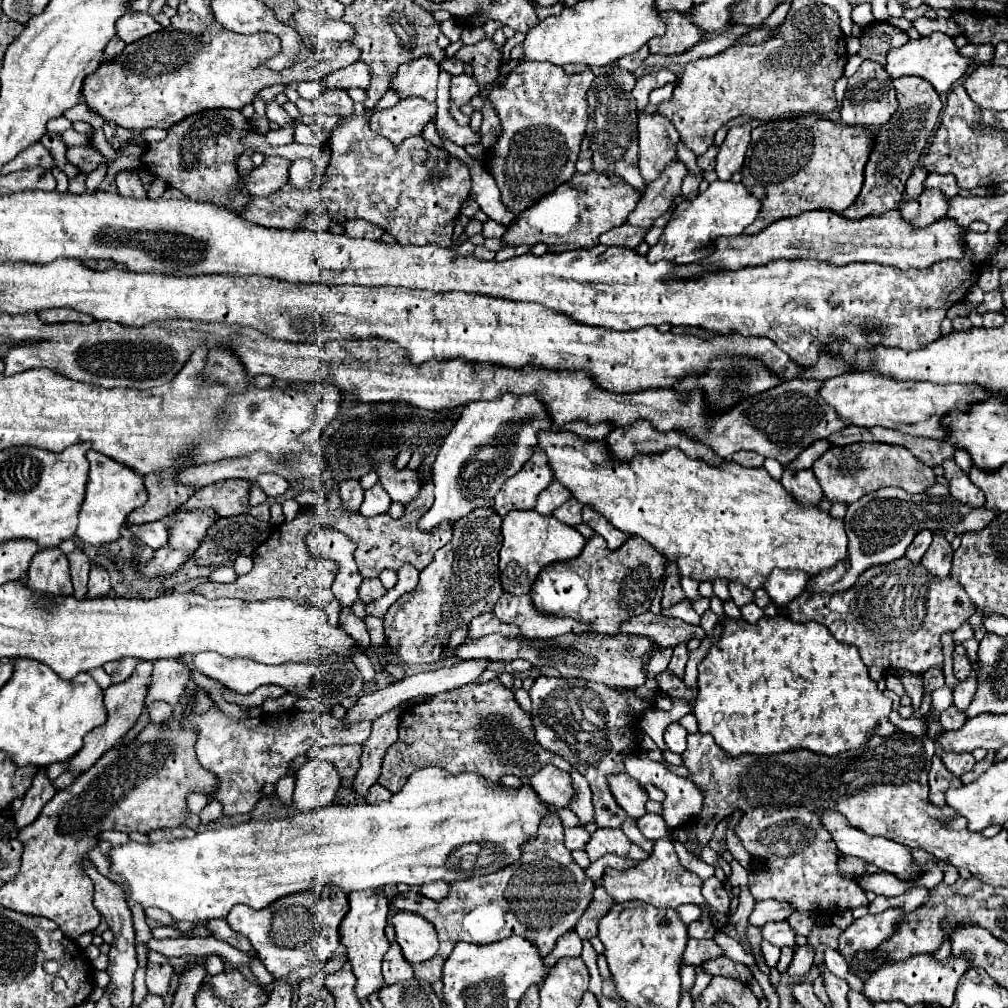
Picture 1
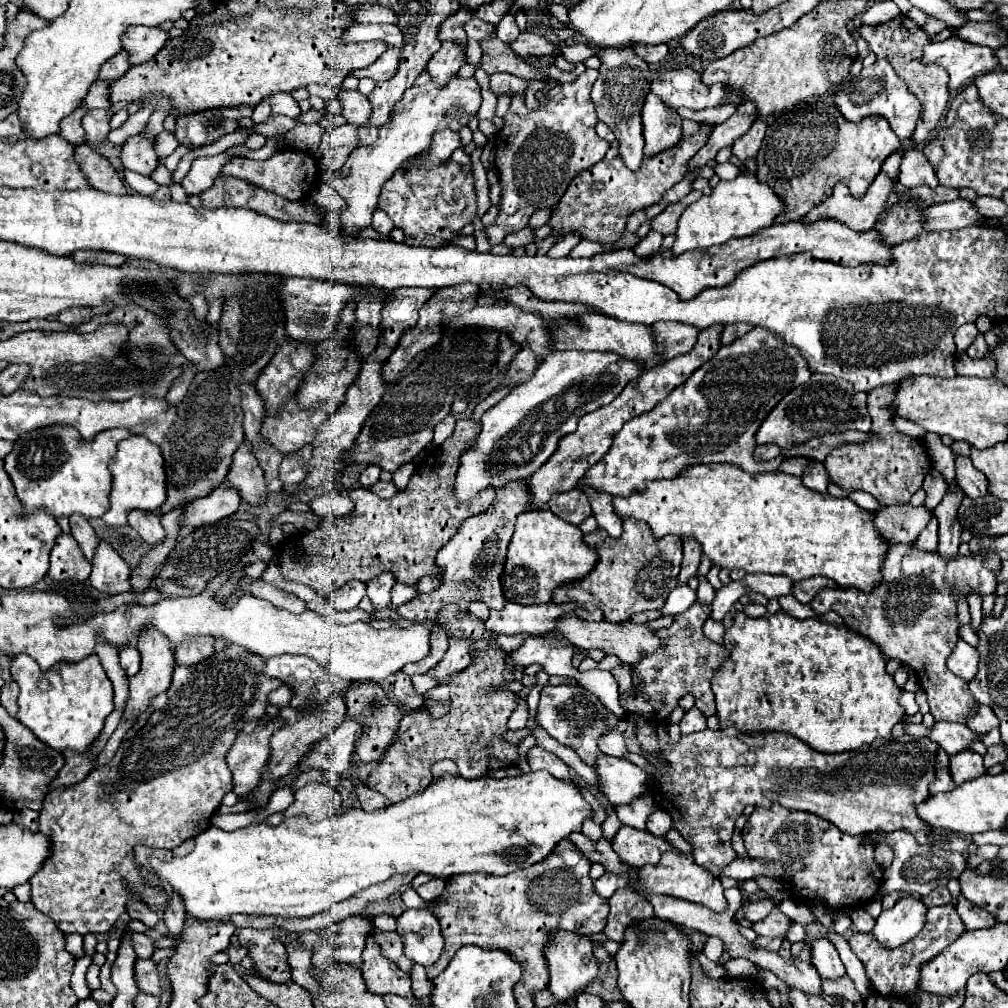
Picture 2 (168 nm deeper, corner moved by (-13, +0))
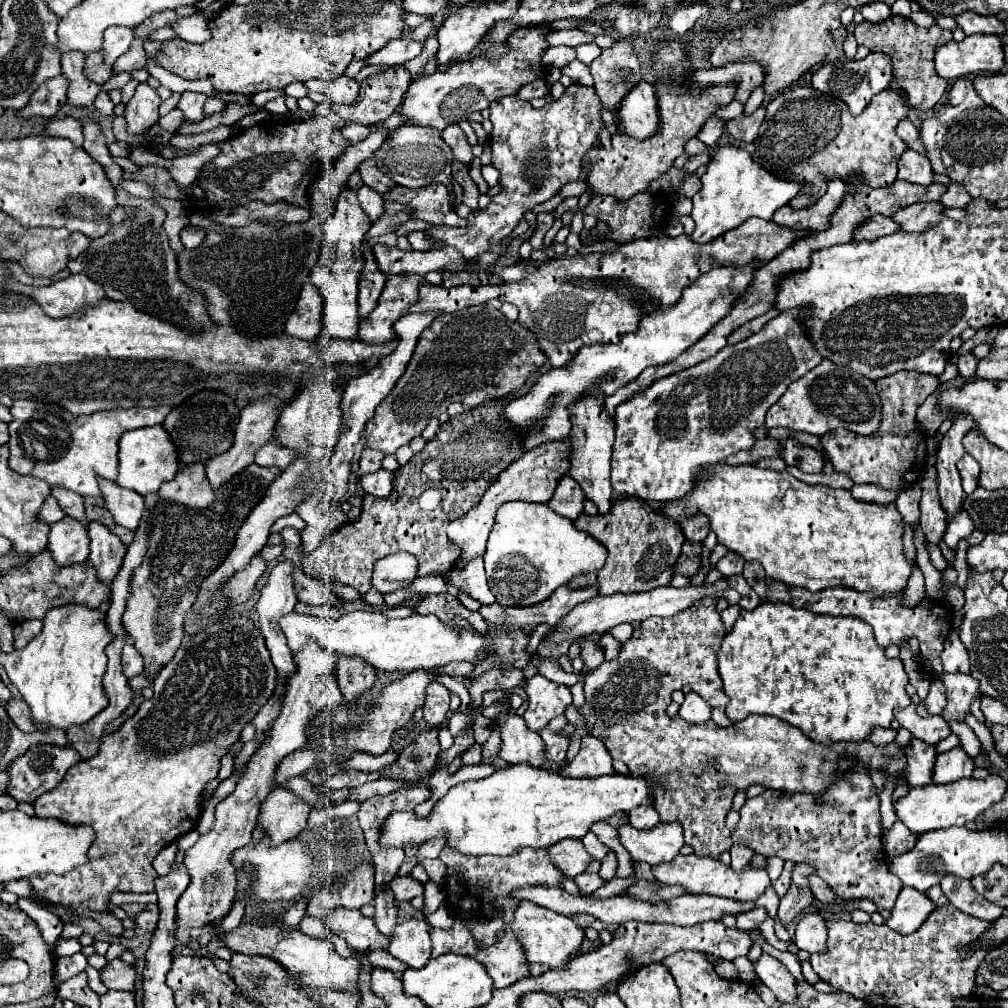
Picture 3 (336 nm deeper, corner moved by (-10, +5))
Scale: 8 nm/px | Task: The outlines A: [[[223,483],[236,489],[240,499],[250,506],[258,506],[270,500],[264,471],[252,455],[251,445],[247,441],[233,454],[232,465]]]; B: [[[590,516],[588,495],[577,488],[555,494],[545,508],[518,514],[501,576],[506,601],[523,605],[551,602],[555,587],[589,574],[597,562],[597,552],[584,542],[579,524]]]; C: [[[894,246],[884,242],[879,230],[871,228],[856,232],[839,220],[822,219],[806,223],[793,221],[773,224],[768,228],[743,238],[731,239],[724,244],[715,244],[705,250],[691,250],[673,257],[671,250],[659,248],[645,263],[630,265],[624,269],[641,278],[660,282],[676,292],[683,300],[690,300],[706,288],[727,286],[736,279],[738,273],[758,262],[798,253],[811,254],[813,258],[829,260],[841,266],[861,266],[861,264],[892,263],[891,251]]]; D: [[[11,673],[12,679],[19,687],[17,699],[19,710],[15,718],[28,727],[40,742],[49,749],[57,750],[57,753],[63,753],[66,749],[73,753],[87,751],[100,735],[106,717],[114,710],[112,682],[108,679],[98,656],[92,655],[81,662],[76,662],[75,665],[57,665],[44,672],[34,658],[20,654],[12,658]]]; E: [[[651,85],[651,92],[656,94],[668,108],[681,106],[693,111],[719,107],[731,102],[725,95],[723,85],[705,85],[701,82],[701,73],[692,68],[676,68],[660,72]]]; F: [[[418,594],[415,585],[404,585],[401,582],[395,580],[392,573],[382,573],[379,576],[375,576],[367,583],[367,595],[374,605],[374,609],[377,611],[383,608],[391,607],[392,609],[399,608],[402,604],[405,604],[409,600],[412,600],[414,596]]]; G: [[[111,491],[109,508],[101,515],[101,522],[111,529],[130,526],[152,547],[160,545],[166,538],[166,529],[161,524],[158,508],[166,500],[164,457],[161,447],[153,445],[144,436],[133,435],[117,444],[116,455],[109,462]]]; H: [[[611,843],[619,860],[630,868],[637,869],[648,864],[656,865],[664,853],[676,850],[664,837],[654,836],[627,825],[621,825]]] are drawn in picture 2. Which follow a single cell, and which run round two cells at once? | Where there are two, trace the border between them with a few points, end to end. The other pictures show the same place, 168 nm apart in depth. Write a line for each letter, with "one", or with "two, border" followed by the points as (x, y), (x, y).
A: one
B: two, border (546, 508), (559, 515), (565, 521), (578, 526)
C: one
D: one
E: one
F: two, border (396, 580), (390, 588), (391, 606)
G: two, border (156, 513), (154, 511), (133, 509), (126, 516), (129, 524)
H: one

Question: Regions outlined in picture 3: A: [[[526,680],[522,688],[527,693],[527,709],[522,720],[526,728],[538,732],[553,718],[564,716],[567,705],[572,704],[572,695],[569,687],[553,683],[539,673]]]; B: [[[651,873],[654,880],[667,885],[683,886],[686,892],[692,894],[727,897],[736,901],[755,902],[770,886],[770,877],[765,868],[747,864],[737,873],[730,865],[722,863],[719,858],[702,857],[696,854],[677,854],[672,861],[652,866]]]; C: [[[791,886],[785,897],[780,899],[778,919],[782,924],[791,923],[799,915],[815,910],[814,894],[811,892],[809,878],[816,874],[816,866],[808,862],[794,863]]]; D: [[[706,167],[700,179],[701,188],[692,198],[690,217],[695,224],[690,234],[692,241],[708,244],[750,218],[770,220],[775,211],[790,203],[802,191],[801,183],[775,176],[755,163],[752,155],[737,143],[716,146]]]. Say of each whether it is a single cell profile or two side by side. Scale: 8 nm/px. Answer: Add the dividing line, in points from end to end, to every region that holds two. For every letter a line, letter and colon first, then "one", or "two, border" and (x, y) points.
A: one
B: one
C: one
D: one

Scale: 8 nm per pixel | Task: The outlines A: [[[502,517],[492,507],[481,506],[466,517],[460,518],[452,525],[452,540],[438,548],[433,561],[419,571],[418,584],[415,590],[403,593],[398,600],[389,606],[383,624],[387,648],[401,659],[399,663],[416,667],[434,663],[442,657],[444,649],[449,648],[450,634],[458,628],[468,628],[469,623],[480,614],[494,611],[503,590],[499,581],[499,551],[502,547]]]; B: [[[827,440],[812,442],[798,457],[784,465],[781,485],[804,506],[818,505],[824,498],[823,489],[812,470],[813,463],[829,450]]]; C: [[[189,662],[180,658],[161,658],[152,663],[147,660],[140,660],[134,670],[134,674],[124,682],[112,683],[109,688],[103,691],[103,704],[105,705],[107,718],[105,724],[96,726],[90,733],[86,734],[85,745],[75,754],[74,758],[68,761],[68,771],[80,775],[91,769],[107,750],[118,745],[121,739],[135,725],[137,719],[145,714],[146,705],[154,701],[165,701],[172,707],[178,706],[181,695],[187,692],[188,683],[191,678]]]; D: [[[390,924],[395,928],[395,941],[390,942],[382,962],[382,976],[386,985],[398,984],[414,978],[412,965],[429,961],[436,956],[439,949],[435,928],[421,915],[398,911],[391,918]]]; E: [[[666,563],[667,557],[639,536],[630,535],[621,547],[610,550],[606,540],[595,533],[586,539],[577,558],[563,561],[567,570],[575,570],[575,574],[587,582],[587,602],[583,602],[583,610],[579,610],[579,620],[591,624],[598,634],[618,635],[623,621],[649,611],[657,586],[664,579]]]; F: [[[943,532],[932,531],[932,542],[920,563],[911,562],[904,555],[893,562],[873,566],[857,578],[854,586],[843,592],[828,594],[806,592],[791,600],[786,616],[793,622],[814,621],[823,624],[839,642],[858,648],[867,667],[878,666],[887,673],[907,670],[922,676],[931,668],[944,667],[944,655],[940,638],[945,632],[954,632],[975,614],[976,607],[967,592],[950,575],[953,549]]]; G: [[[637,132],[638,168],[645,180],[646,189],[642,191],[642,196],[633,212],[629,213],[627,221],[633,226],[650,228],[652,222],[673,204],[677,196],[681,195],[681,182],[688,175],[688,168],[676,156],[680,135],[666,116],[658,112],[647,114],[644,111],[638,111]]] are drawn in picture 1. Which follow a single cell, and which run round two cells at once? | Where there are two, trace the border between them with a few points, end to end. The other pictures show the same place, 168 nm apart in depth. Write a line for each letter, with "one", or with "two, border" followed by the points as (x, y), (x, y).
A: one
B: two, border (784, 469), (798, 468), (811, 469)
C: two, border (154, 663), (144, 699), (146, 704)
D: two, border (395, 940), (404, 959), (412, 964)
E: one
F: two, border (919, 563), (935, 576), (948, 576)
G: two, border (677, 160), (673, 159), (654, 179), (646, 183)

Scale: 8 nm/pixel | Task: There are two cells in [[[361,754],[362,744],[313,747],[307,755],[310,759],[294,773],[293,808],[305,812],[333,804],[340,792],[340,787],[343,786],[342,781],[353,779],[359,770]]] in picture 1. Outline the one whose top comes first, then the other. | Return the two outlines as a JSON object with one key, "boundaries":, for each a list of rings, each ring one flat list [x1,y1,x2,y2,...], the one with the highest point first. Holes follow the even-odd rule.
{"boundaries":[[[362,744,331,745,329,747,313,747,308,752,310,759,316,758,329,762,338,770,341,781,353,779,359,770,359,757,362,754]],[[316,758,298,767,294,776,293,808,301,812,330,806,343,786,338,770]]]}

